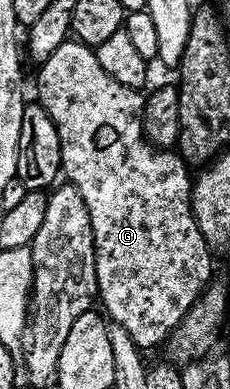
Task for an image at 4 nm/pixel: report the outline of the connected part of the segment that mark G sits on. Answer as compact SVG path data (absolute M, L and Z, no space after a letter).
M69 38L49 58L44 64L38 65L39 72L39 96L38 103L42 104L43 109L49 114L53 126L57 130L57 138L61 142L61 172L65 177L66 183L72 184L85 198L85 210L89 210L89 222L93 226L93 238L95 239L95 269L97 270L97 286L99 287L97 296L103 300L102 311L109 317L110 323L121 326L133 338L133 342L141 349L155 348L164 343L171 333L185 318L185 314L193 306L193 302L207 287L212 279L211 260L213 253L207 247L206 240L198 228L195 221L194 210L191 207L191 190L193 183L192 173L189 174L189 165L178 151L160 150L153 144L148 144L143 136L143 101L144 93L137 88L121 86L117 78L109 78L105 70L101 70L101 62L97 62L95 49L90 44L81 44L74 38Z

